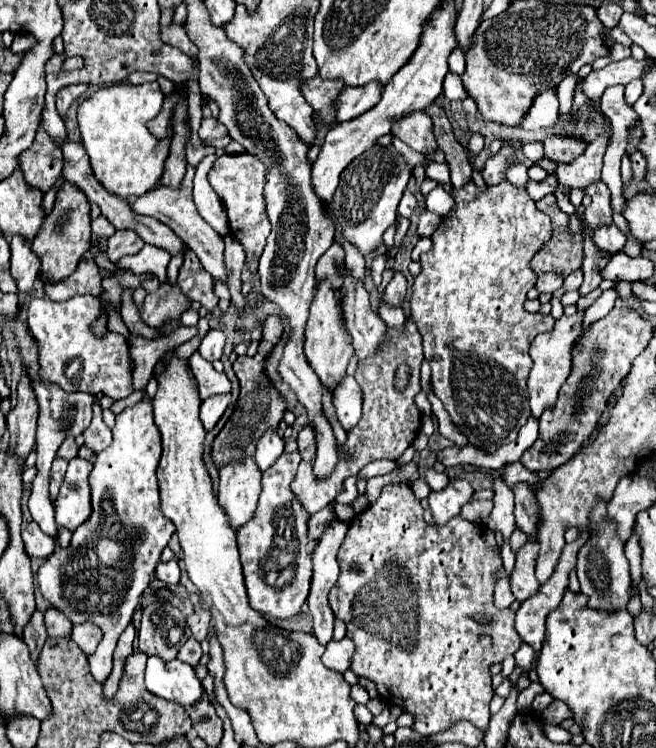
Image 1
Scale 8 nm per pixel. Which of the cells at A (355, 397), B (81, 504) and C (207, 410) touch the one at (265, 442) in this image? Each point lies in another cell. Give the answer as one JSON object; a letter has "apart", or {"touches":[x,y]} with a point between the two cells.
{"A":"apart","B":"apart","C":"apart"}

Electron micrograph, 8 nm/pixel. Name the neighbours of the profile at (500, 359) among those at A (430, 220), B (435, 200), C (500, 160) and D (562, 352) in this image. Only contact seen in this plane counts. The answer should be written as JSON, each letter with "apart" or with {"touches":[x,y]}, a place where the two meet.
{"A":{"touches":[436,228]},"B":{"touches":[452,205]},"C":{"touches":[497,182]},"D":{"touches":[532,365]}}

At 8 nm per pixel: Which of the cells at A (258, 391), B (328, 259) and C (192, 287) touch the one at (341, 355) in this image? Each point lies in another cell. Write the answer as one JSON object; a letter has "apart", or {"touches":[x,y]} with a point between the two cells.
{"A":"apart","B":{"touches":[331,284]},"C":"apart"}

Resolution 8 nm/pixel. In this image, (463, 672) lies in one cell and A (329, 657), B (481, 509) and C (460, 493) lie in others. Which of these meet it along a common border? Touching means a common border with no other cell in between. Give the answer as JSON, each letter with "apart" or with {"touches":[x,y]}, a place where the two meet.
{"A":{"touches":[354,651]},"B":{"touches":[464,518]},"C":{"touches":[447,520]}}

